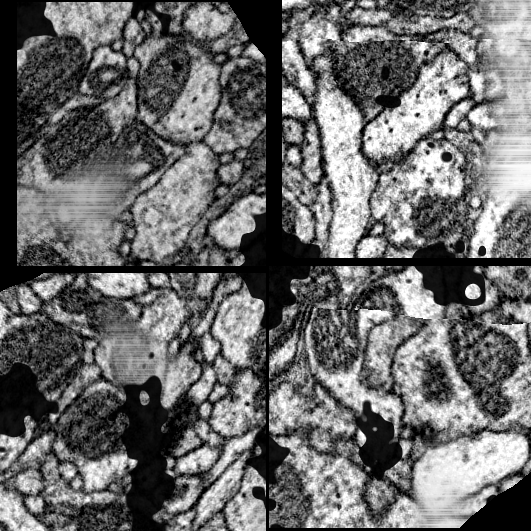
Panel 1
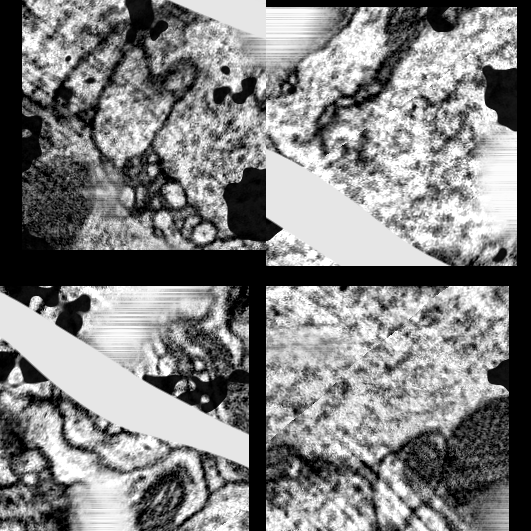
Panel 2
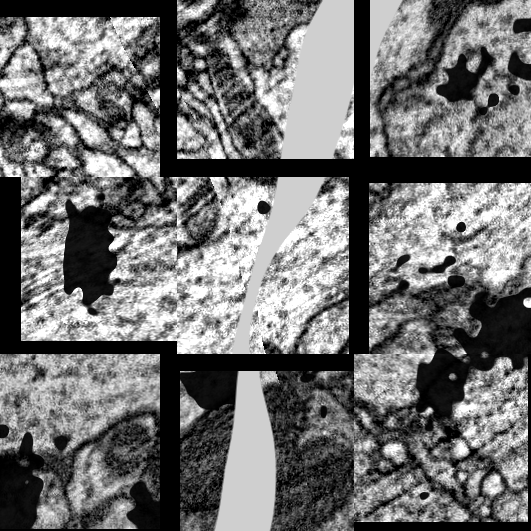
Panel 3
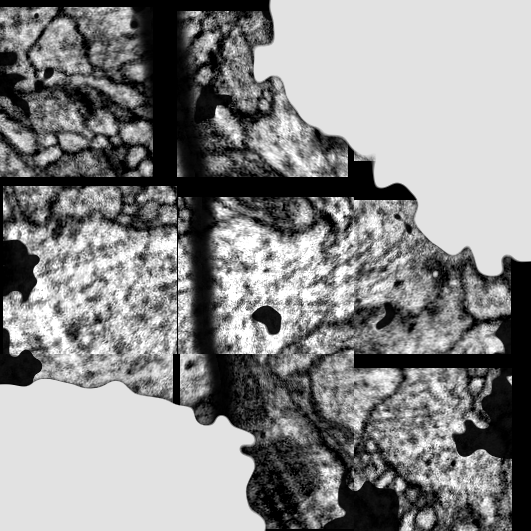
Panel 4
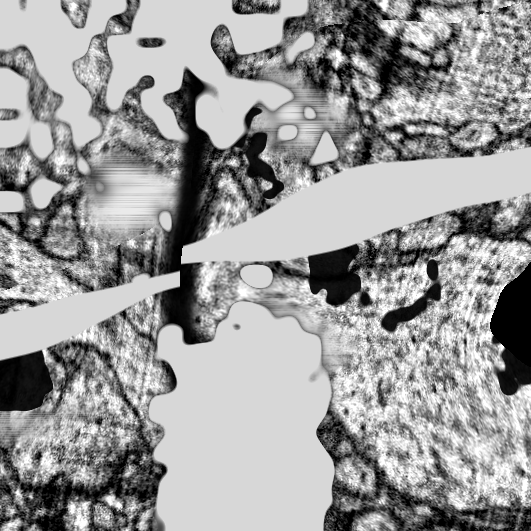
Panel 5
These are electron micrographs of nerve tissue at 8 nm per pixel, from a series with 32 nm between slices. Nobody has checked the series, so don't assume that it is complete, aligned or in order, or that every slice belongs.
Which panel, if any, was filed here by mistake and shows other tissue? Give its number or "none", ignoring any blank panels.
1

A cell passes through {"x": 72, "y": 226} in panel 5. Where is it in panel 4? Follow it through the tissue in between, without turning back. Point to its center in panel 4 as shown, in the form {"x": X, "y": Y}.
{"x": 490, "y": 297}

